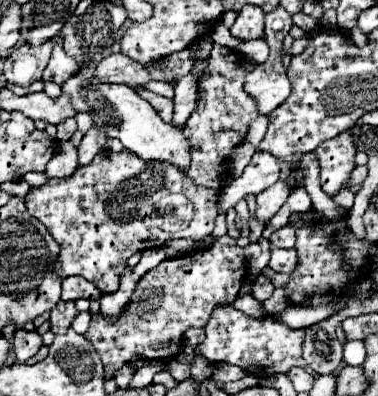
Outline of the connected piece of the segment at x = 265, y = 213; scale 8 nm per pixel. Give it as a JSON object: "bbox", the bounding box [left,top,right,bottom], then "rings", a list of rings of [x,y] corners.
{"bbox":[255,162,291,222],"rings":[[[285,162],[285,164],[281,166],[281,180],[279,180],[277,184],[273,184],[271,188],[263,190],[263,192],[257,196],[255,216],[257,216],[259,222],[269,222],[269,220],[277,214],[277,210],[285,204],[287,196],[291,194],[291,190],[287,190],[285,184],[283,184],[283,178],[289,174],[289,170],[291,170],[291,168],[289,168],[289,164]]]}

